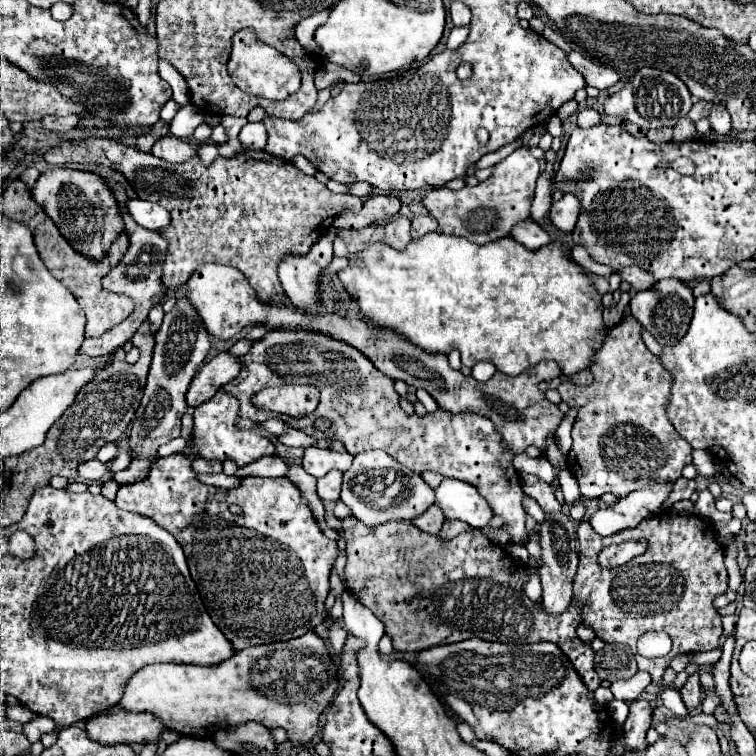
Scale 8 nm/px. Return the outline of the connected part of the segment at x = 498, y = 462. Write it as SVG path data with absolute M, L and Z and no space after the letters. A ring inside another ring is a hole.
M288 329L268 331L244 355L240 375L236 379L232 379L228 385L224 385L224 389L240 401L240 411L238 411L240 417L252 419L256 423L262 423L262 421L268 421L268 419L284 419L294 429L300 429L300 431L304 431L304 433L308 433L316 439L338 439L338 441L342 441L346 451L352 453L352 455L356 455L360 451L382 449L390 457L394 457L396 461L400 461L402 465L406 465L408 469L412 469L416 473L434 471L434 473L440 473L442 477L454 477L454 479L472 483L478 489L478 493L488 501L494 515L504 519L502 529L510 535L510 543L526 545L528 539L530 539L530 531L526 531L526 525L524 525L524 519L526 519L526 511L524 511L524 505L522 505L524 493L522 493L522 487L520 487L518 473L512 467L514 455L504 449L502 439L494 431L492 421L488 421L486 417L480 417L476 413L452 415L452 413L442 411L442 409L438 409L434 413L427 413L424 417L418 417L418 415L408 417L400 407L398 393L394 391L394 379L380 373L368 357L364 357L358 349L354 349L352 345L348 345L340 339L334 339L326 333L316 333L316 331L288 331ZM282 383L310 383L310 385L316 385L320 389L320 395L322 395L320 405L316 407L316 411L310 413L308 417L302 417L302 419L290 419L290 417L280 415L280 413L262 411L262 409L252 405L252 397L258 393L258 389L274 387L274 385L282 385ZM320 417L330 421L330 427L326 431L318 431L314 427L316 419L320 419Z

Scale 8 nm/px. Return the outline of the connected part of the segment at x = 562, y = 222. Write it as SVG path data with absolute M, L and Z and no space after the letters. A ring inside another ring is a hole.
M566 193L560 201L554 201L550 207L552 223L564 233L572 233L578 215L580 215L580 201L572 193Z

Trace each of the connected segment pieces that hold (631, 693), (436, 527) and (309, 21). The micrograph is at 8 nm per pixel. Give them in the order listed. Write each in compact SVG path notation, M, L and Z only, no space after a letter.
M638 671L634 677L626 679L626 681L616 681L610 685L610 691L614 693L616 699L626 699L626 703L632 703L634 699L640 697L640 693L650 685L650 677L648 673Z
M432 505L424 515L414 517L412 519L412 525L416 525L418 529L422 529L424 533L438 535L440 529L442 529L442 525L444 525L444 513L440 511L438 505Z
M322 9L320 13L312 13L312 17L306 17L296 25L296 39L310 53L320 53L318 45L314 43L314 31L328 19L328 13L330 9Z

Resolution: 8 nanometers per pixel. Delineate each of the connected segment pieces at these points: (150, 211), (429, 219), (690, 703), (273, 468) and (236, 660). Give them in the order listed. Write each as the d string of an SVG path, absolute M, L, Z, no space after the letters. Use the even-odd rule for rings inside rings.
M130 199L126 203L130 215L134 217L134 221L138 225L142 225L144 229L150 229L150 231L162 231L170 225L170 213L152 203L152 201L142 201L142 199Z
M418 215L412 219L412 239L420 239L422 235L430 233L430 231L438 231L436 219L432 215Z
M694 671L688 675L686 685L680 689L680 695L690 711L694 711L702 701L702 685L700 685L700 671Z
M272 455L272 457L260 457L258 461L252 461L236 471L236 477L284 477L286 475L286 463Z
M308 631L292 641L236 651L228 661L212 667L176 663L146 665L126 681L116 705L126 711L154 713L168 729L188 737L212 739L216 729L256 721L268 729L284 727L294 745L306 745L316 735L318 717L336 689L336 665L324 641L314 631Z

